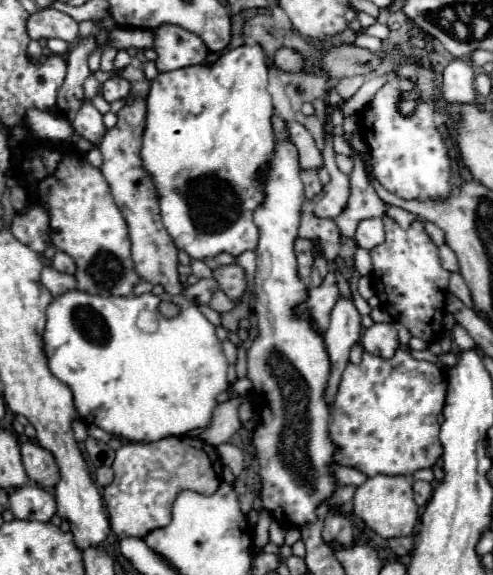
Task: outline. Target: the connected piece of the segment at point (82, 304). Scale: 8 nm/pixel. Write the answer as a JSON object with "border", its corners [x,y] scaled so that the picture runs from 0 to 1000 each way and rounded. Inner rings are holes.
{"border":[[[146,503],[146,506],[134,506],[118,517],[110,517],[110,523],[101,527],[93,548],[97,548],[97,562],[93,562],[93,576],[89,576],[89,614],[93,614],[93,624],[97,624],[97,638],[101,645],[126,663],[134,666],[142,677],[146,677],[146,687],[150,687],[150,708],[158,715],[158,722],[183,736],[183,739],[199,739],[203,746],[219,750],[219,753],[231,753],[239,760],[252,760],[260,767],[320,767],[320,763],[333,763],[333,760],[345,760],[345,757],[373,757],[381,753],[385,746],[398,746],[398,743],[418,743],[418,736],[426,732],[426,722],[438,708],[438,690],[442,683],[458,680],[467,673],[462,659],[458,659],[458,642],[462,642],[462,628],[450,614],[450,597],[446,590],[438,586],[434,579],[434,565],[402,541],[402,534],[381,523],[373,517],[373,510],[365,513],[353,513],[345,517],[341,510],[333,510],[329,517],[312,513],[312,510],[292,510],[292,513],[260,513],[260,517],[207,517],[207,513],[183,513],[183,510],[170,510],[170,506],[158,506],[158,503]],[[329,517],[337,520],[349,520],[349,527],[357,527],[365,534],[365,544],[353,551],[353,555],[337,555],[333,548],[325,548],[320,541],[320,530],[329,523]]]}

